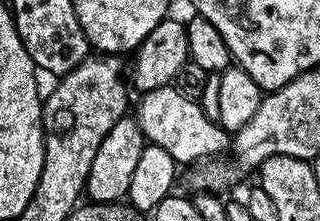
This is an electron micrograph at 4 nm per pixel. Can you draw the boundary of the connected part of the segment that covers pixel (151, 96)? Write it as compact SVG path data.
M176 86L156 88L140 97L135 119L140 125L148 143L163 146L167 154L178 165L192 166L198 162L217 158L220 152L228 153L231 148L231 136L218 121L207 116L200 103L192 95L186 94Z

